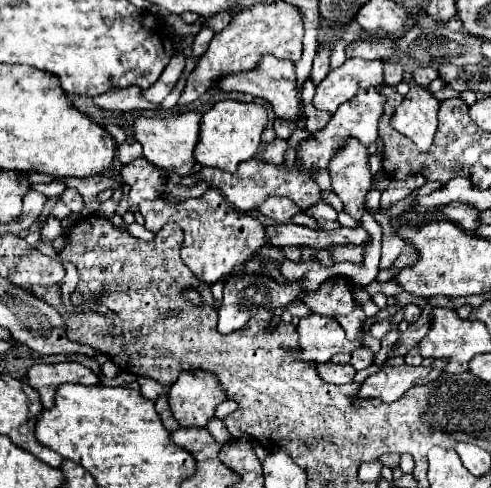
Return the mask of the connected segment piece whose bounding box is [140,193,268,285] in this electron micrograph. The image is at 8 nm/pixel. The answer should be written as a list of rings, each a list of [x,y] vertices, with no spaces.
[[[218,193],[202,195],[200,199],[196,199],[196,207],[188,211],[186,211],[186,201],[172,203],[172,201],[166,201],[166,197],[140,203],[140,213],[144,217],[144,227],[148,231],[156,233],[164,227],[164,223],[170,223],[170,221],[178,223],[184,229],[182,261],[200,281],[206,281],[208,285],[230,275],[236,267],[250,261],[250,257],[268,243],[266,227],[258,219],[246,213],[238,213],[236,209],[230,207],[230,203],[224,205],[222,197],[218,201],[214,201],[214,197],[220,197],[220,195]]]

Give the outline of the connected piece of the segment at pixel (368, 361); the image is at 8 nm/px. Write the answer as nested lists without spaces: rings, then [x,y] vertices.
[[[356,349],[354,353],[346,355],[346,353],[338,353],[332,357],[334,363],[350,363],[354,369],[366,369],[368,365],[372,365],[374,361],[374,353],[372,349]]]

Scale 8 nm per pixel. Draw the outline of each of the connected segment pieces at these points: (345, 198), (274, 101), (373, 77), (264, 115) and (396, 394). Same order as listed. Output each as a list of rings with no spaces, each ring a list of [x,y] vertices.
[[[354,137],[334,153],[328,165],[328,173],[332,179],[332,191],[344,203],[344,213],[354,219],[360,219],[364,213],[364,195],[372,183],[372,175],[368,169],[368,147]]]
[[[264,55],[262,61],[258,61],[258,69],[252,69],[250,73],[234,73],[230,77],[222,77],[218,81],[218,87],[224,91],[240,91],[240,93],[250,93],[254,97],[266,99],[272,107],[274,113],[280,119],[294,119],[296,117],[296,85],[294,85],[294,65],[292,61],[280,61],[276,57]]]
[[[346,59],[344,65],[330,71],[324,81],[316,87],[314,107],[318,111],[334,113],[338,105],[352,99],[356,91],[384,83],[384,61],[382,59]]]
[[[218,101],[208,113],[204,113],[200,123],[200,141],[196,145],[194,157],[200,165],[216,167],[228,173],[234,173],[242,161],[254,157],[260,135],[268,127],[268,111],[258,103],[240,103],[240,101]]]
[[[388,365],[384,369],[380,369],[378,373],[370,375],[360,391],[358,397],[376,397],[382,399],[386,403],[392,403],[396,399],[400,399],[418,379],[424,379],[430,373],[430,367],[412,367],[412,365]]]

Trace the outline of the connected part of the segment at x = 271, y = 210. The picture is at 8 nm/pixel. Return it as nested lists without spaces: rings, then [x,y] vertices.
[[[270,197],[268,201],[264,201],[258,211],[264,215],[264,217],[270,217],[274,219],[276,223],[286,223],[290,221],[296,213],[300,213],[302,209],[298,209],[298,205],[294,205],[294,201],[286,199],[286,197]]]

